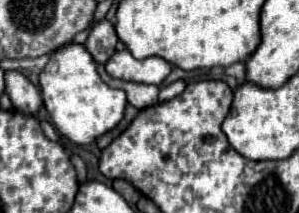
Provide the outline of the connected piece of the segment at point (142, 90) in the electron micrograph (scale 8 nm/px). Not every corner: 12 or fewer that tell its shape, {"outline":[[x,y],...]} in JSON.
{"outline":[[96,63],[108,85],[124,89],[128,103],[146,109],[158,103],[156,85],[116,81]]}

